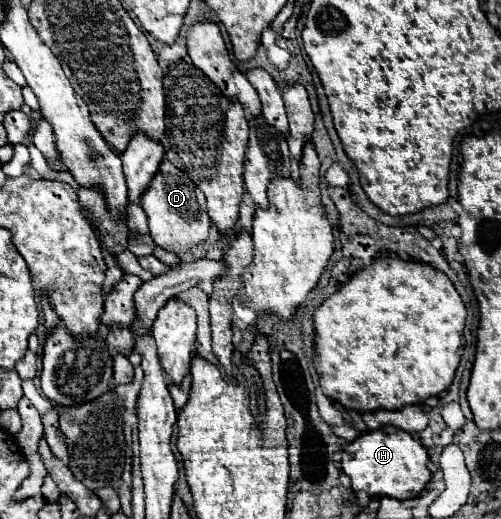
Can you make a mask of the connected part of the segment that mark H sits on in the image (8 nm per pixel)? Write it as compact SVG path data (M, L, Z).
M383 426L373 432L363 432L353 442L345 442L341 468L351 478L353 492L367 492L371 496L389 496L397 500L407 500L417 498L431 480L427 460L429 460L427 450L417 438L413 438L401 428Z

